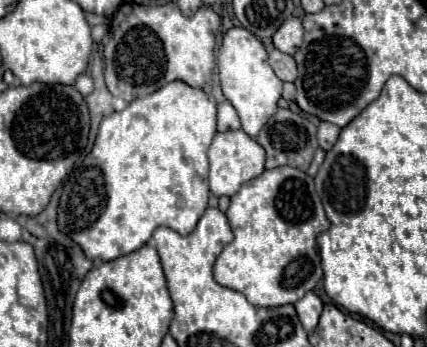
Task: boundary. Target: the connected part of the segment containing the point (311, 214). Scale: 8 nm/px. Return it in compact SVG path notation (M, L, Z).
M293 167L263 171L231 197L227 221L235 239L215 261L213 273L219 285L243 293L255 307L281 307L295 303L321 281L317 235L331 223L307 173Z

